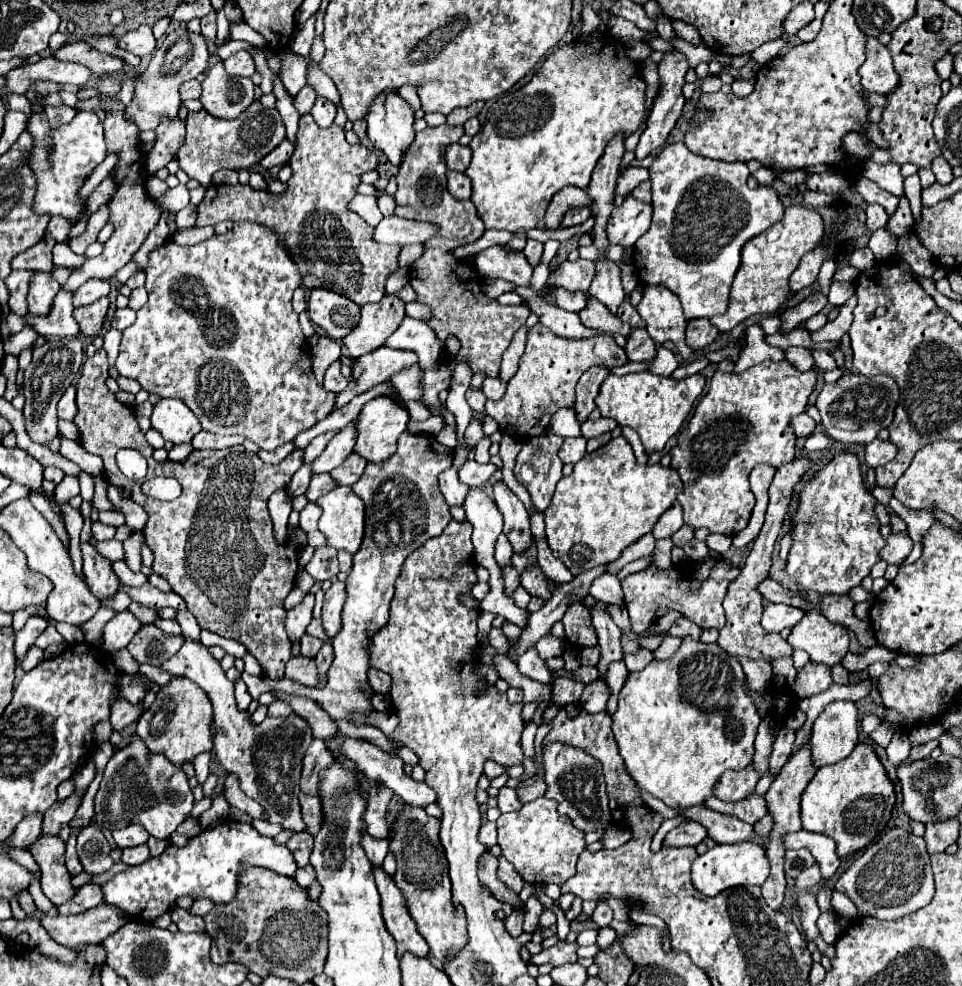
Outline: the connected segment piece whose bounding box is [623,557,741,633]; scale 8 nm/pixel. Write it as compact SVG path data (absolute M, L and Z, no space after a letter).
M719 557L719 563L713 565L709 577L695 591L691 591L691 579L693 579L693 573L695 573L695 565L693 563L685 563L685 567L681 565L679 569L671 567L667 571L657 571L657 567L649 567L645 571L635 573L635 575L629 575L623 581L623 595L625 595L623 599L625 599L625 607L629 611L629 619L631 619L633 631L635 633L643 633L653 621L663 617L671 609L683 613L687 619L695 621L701 629L707 629L707 627L723 629L725 613L723 613L723 605L721 603L723 603L723 597L727 593L727 585L740 572L740 568L731 565L731 561L727 561L725 557Z

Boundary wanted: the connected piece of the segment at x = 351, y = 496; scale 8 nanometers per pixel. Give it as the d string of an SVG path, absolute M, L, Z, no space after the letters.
M335 487L317 499L321 507L319 529L327 537L327 545L357 553L365 527L365 505L351 487Z

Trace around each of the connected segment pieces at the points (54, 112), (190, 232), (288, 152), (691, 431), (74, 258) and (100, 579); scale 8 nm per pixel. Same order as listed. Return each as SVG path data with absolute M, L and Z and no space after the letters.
M61 105L61 107L45 107L45 113L47 113L47 119L49 119L49 123L51 123L53 129L57 129L63 123L69 123L77 115L77 111L71 109L71 107L67 107L67 105Z
M193 227L193 229L183 229L183 231L173 233L173 241L177 245L197 245L197 243L201 243L201 241L205 241L209 237L213 237L211 227L203 227L203 229Z
M285 139L285 141L283 141L281 145L277 145L269 155L265 155L265 157L259 161L259 165L265 167L265 169L271 169L271 167L275 167L275 165L281 165L281 163L285 163L285 161L293 155L293 149L295 149L295 145Z
M787 359L781 363L763 361L739 375L715 371L709 393L699 401L689 425L681 431L677 447L669 451L671 469L675 469L683 481L683 491L677 495L677 501L683 507L683 521L695 529L707 527L711 533L737 535L749 523L755 497L749 489L749 473L759 463L769 463L781 467L795 457L795 433L791 419L805 411L811 391L815 389L817 377L815 371L799 373Z
M64 242L56 243L52 254L55 267L78 267L79 265L82 265L86 259L85 255L77 255L73 253L69 245Z
M81 543L81 551L83 551L83 575L87 587L97 599L101 601L111 599L119 589L119 579L115 579L111 561L101 557L89 543Z

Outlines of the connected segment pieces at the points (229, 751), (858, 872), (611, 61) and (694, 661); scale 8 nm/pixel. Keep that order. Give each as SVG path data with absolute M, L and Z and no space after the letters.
M184 637L185 643L179 655L171 657L161 669L191 679L211 699L213 719L217 727L213 749L219 763L227 771L239 775L243 793L263 807L269 823L279 823L285 831L293 831L293 833L305 831L307 827L301 819L301 807L297 795L299 795L299 773L301 773L303 751L313 741L309 725L299 715L293 713L289 717L265 719L259 727L253 727L249 721L251 715L237 709L233 697L233 683L225 677L223 669L219 667L219 661L213 659L213 655L205 645L201 645L191 637Z
M893 827L879 841L867 845L861 855L855 857L849 869L835 883L835 889L845 893L857 905L863 917L871 915L891 921L915 913L933 899L935 891L925 841L915 837L911 831Z
M603 35L585 45L571 43L559 47L543 61L541 69L525 87L491 101L481 133L477 133L469 143L473 159L465 169L465 175L471 177L471 201L475 203L477 215L481 217L485 229L517 231L543 227L543 217L551 197L567 185L587 187L591 171L603 155L607 143L619 131L625 135L637 131L643 115L645 81L615 37Z
M683 639L683 643L679 645L679 649L675 651L675 655L671 655L669 659L665 661L657 661L653 659L643 671L635 671L635 673L629 673L621 693L619 693L619 709L617 713L613 715L613 733L615 733L615 741L619 745L619 753L625 761L625 767L629 771L629 775L637 781L639 787L643 787L645 791L649 791L653 797L661 799L663 803L667 803L671 809L677 809L677 807L693 807L693 805L703 805L703 801L707 797L713 795L713 785L717 783L717 779L723 775L723 771L727 769L733 769L733 771L739 771L743 767L747 767L753 759L753 741L755 741L755 735L757 735L757 727L761 723L761 717L759 713L755 711L755 705L753 705L753 699L745 693L743 689L743 679L745 679L745 673L743 673L743 667L741 663L737 661L737 657L733 655L727 655L717 643L711 643L711 645L705 645L701 641L693 641L693 639Z

